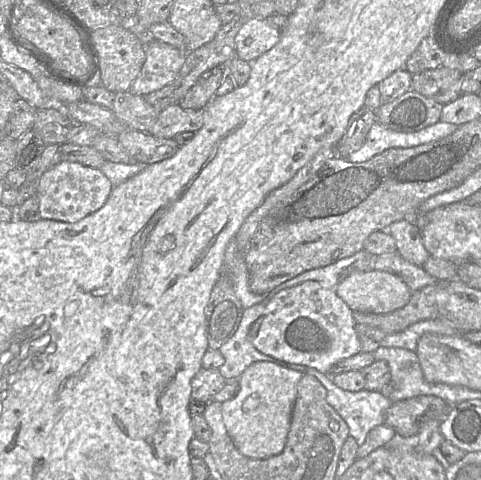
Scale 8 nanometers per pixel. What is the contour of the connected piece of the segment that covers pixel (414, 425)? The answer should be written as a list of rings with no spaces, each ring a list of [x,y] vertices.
[[[421,395],[393,402],[385,414],[385,424],[402,438],[415,440],[423,425],[433,419],[441,422],[448,416],[450,405],[433,395]]]

